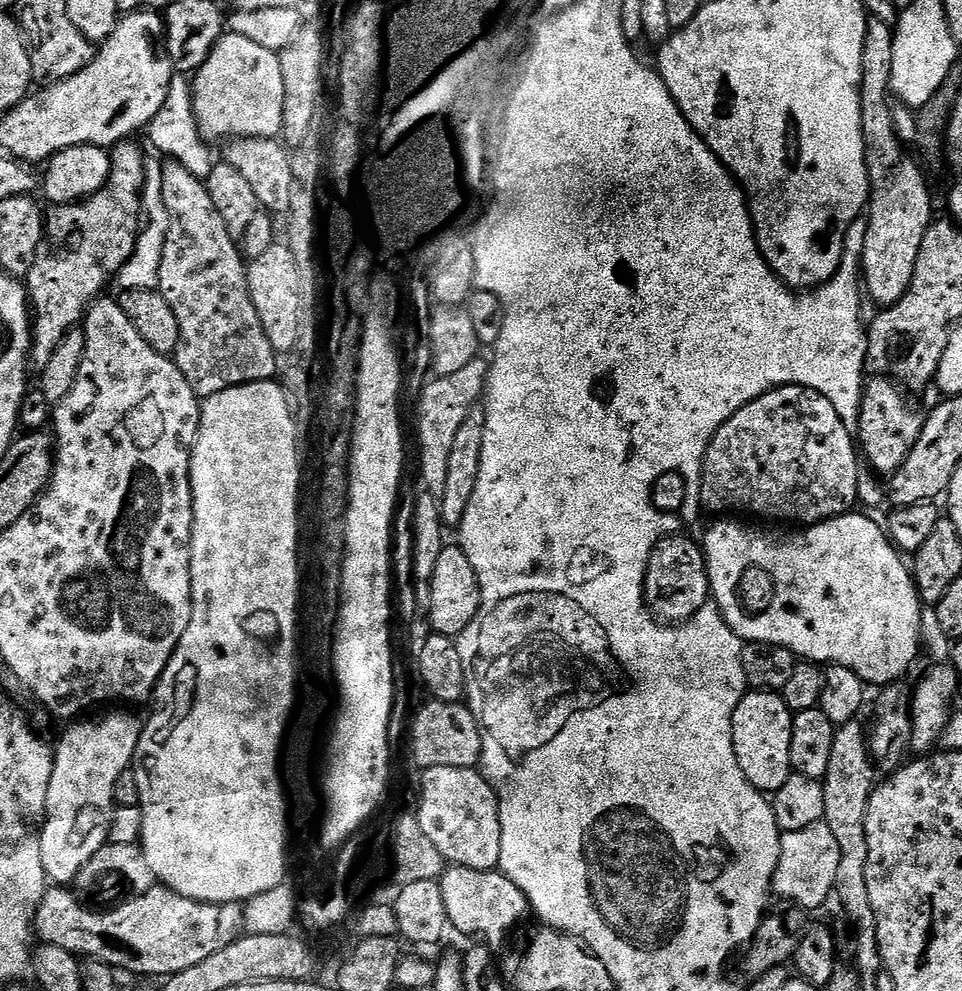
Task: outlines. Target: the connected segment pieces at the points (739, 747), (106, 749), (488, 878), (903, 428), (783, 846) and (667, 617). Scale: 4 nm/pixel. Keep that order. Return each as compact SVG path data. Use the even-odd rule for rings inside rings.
M749 690L732 715L732 741L742 774L759 792L774 794L793 776L790 762L790 734L794 713L786 706L783 695L776 690Z
M108 712L93 720L84 719L88 718L77 719L73 728L65 730L60 745L55 745L54 774L50 774L50 790L46 790L46 810L39 825L41 828L38 839L44 874L56 886L71 885L78 870L90 860L91 855L109 843L108 835L114 811L114 782L118 782L118 774L122 774L122 770L133 767L142 731L142 720L128 712Z
M448 866L441 871L438 881L442 890L442 902L446 902L446 914L448 915L449 925L453 929L457 928L460 932L477 932L477 937L483 938L489 945L497 946L508 936L508 931L523 918L529 915L530 905L528 897L510 878L499 870L487 872L486 870L474 870L473 868L458 868Z
M873 375L865 383L864 396L860 399L858 444L862 449L863 459L865 461L868 459L876 472L885 474L896 472L922 430L924 416L916 413L915 406L907 398L909 399L898 387L897 381L887 375Z
M826 823L806 826L806 830L784 832L780 838L780 861L776 873L772 875L770 885L777 897L792 900L805 909L813 910L833 895L838 878L838 862L840 847L834 842L834 834L830 834L830 826Z
M669 534L654 546L648 559L644 579L644 599L651 611L661 621L679 624L688 620L710 600L708 564L704 561L704 549L685 534Z

